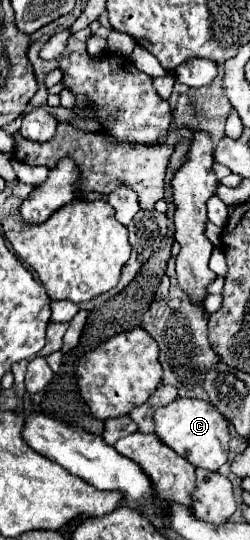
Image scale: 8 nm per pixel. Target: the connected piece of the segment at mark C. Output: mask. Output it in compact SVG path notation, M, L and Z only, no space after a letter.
M176 398L174 402L158 408L154 412L154 420L154 432L158 434L158 438L190 464L206 470L218 470L228 460L230 422L210 402L198 398Z

